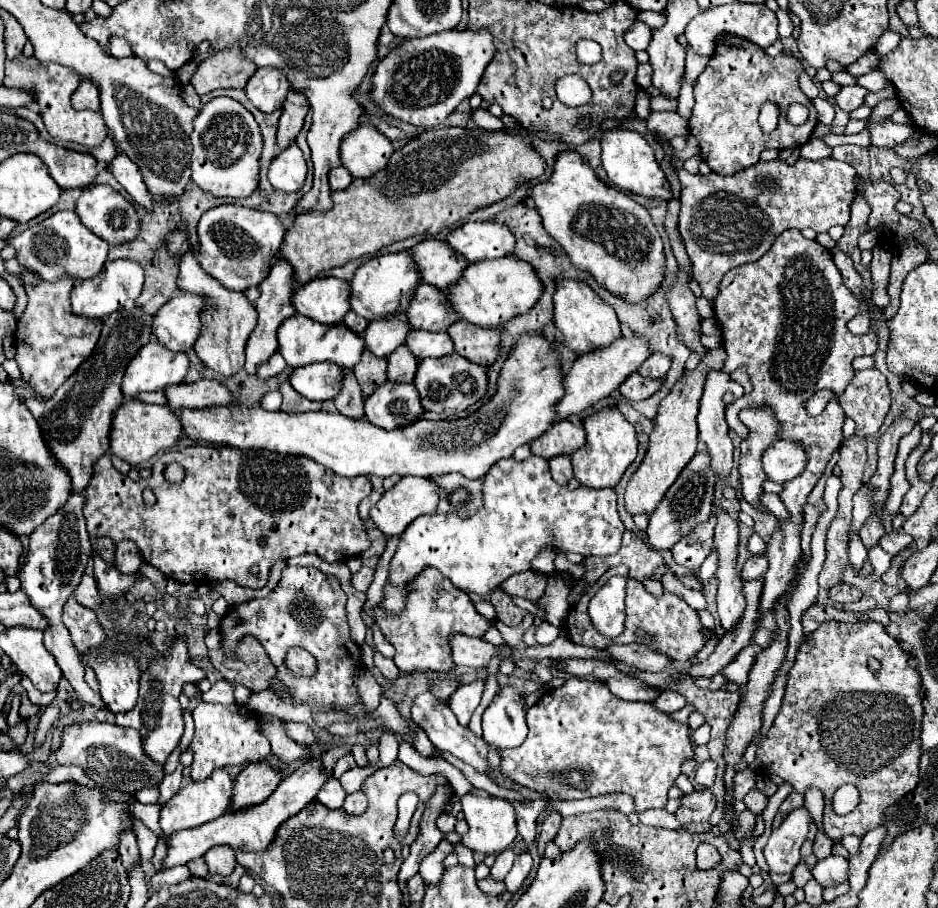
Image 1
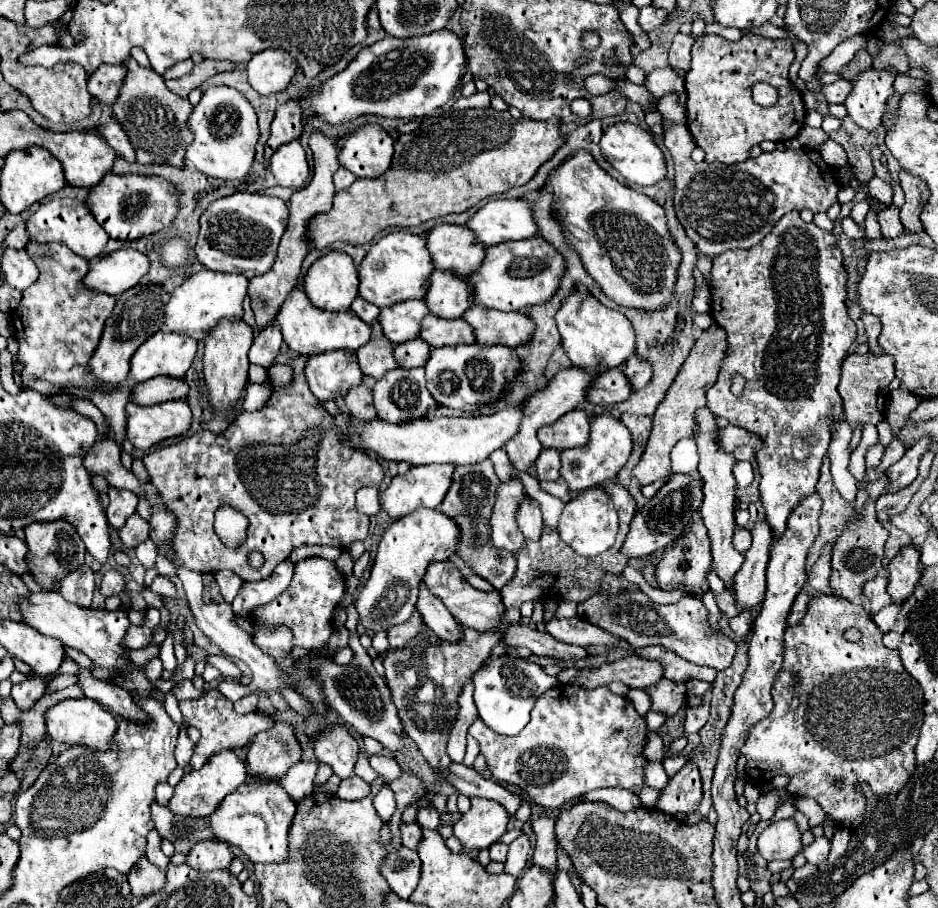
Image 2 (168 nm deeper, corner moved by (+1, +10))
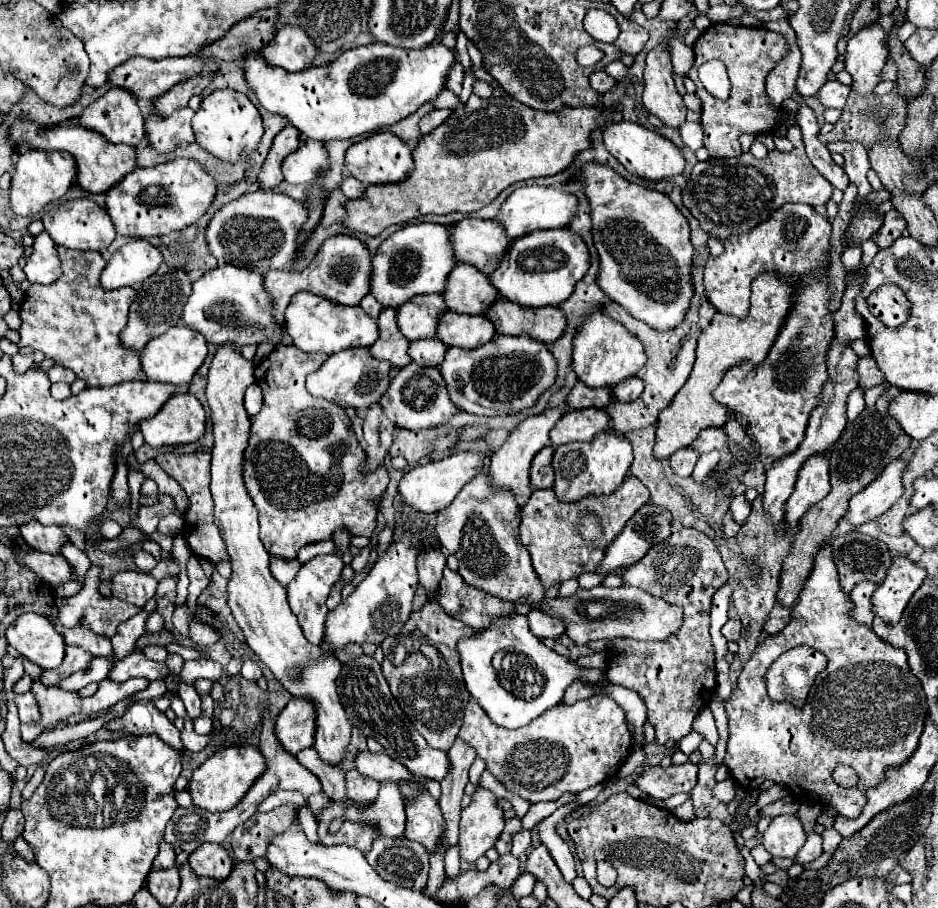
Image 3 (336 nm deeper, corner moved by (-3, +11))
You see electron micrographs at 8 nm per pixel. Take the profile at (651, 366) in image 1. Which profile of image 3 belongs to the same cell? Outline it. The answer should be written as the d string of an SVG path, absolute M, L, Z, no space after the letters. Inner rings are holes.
M628 377L628 379L620 381L620 385L614 385L610 391L612 391L612 397L616 401L636 401L640 397L642 389L644 389L642 379Z

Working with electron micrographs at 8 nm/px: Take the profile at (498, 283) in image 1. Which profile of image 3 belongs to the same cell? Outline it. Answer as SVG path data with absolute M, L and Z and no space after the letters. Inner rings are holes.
M568 227L540 229L536 233L518 237L504 253L500 267L490 275L490 279L500 291L500 297L508 301L514 301L522 307L546 307L566 301L588 269L590 251L578 233L572 233Z

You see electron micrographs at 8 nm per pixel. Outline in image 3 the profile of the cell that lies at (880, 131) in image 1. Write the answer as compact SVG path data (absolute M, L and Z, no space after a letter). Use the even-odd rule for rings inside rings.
M870 23L862 27L856 35L848 39L846 49L846 71L852 75L852 89L860 95L870 93L880 81L880 71L888 57L886 33L880 23Z

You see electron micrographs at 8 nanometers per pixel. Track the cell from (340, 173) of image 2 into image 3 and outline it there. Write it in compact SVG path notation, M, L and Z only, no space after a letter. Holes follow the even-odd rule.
M346 177L344 183L342 183L342 187L340 187L340 191L344 193L346 199L360 199L360 197L364 195L366 187L360 185L358 179L354 179L354 177Z

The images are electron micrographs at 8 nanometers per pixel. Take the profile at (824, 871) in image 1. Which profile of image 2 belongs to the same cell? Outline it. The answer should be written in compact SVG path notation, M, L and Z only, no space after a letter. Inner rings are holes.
M820 836L810 846L806 846L802 852L804 852L808 864L822 864L830 852L830 840L826 836Z

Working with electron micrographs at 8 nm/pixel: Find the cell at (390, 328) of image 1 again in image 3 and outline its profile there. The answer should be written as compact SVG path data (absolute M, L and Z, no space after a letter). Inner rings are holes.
M442 295L412 297L412 301L400 305L398 325L406 339L430 339L436 337L438 319L448 311Z

